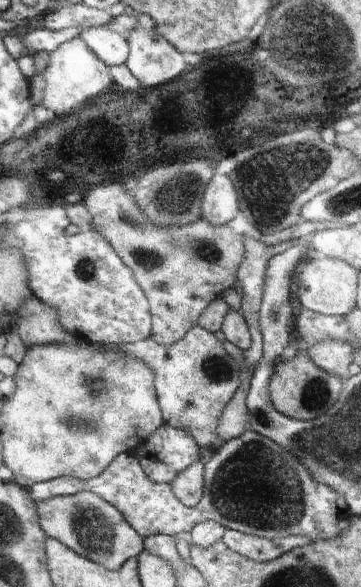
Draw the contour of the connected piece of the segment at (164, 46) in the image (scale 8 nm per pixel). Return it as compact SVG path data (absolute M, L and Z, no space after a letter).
M132 30L127 36L129 56L128 70L136 80L148 88L156 88L182 76L190 66L182 54L168 44L162 36L148 36L148 30Z

